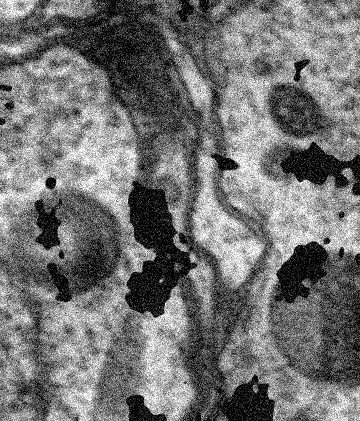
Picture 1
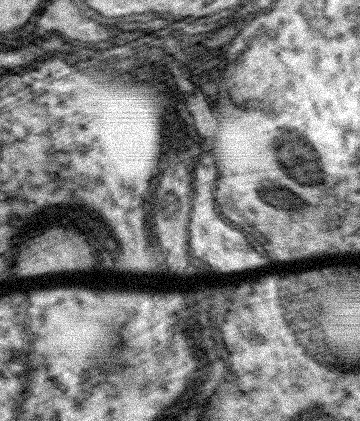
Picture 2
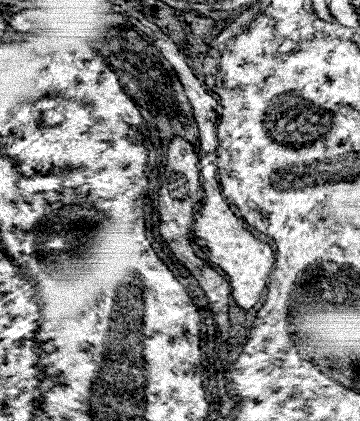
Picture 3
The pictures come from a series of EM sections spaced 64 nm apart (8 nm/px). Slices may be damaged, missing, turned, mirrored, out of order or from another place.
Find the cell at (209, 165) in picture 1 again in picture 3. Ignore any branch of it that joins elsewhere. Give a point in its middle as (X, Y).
(248, 264)

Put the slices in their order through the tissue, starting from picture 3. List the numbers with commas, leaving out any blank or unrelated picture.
3, 1, 2

